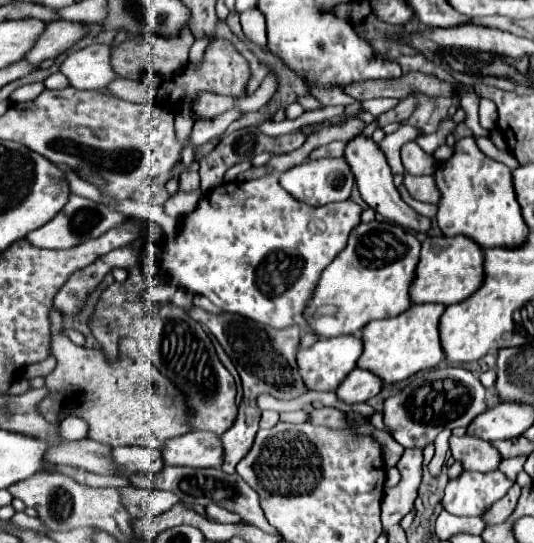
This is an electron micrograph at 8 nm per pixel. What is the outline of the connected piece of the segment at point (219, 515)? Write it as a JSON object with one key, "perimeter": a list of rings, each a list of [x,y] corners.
{"perimeter":[[[218,505],[206,507],[206,519],[214,521],[214,523],[238,523],[240,521],[240,517],[236,517],[236,513],[228,513],[226,509],[222,509]]]}

